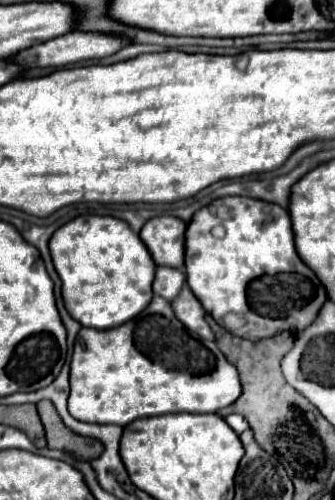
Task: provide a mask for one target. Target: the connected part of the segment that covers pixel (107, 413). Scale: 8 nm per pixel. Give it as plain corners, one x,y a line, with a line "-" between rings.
154,295
152,303
144,309
142,319
130,319
120,327
98,331
82,327
70,363
70,399
68,411
78,421
86,423
114,423
126,427
140,417
166,415
166,413
216,413
232,405
240,397
240,379
234,365
222,353
212,353
206,345
196,345
186,327
174,317
170,303

